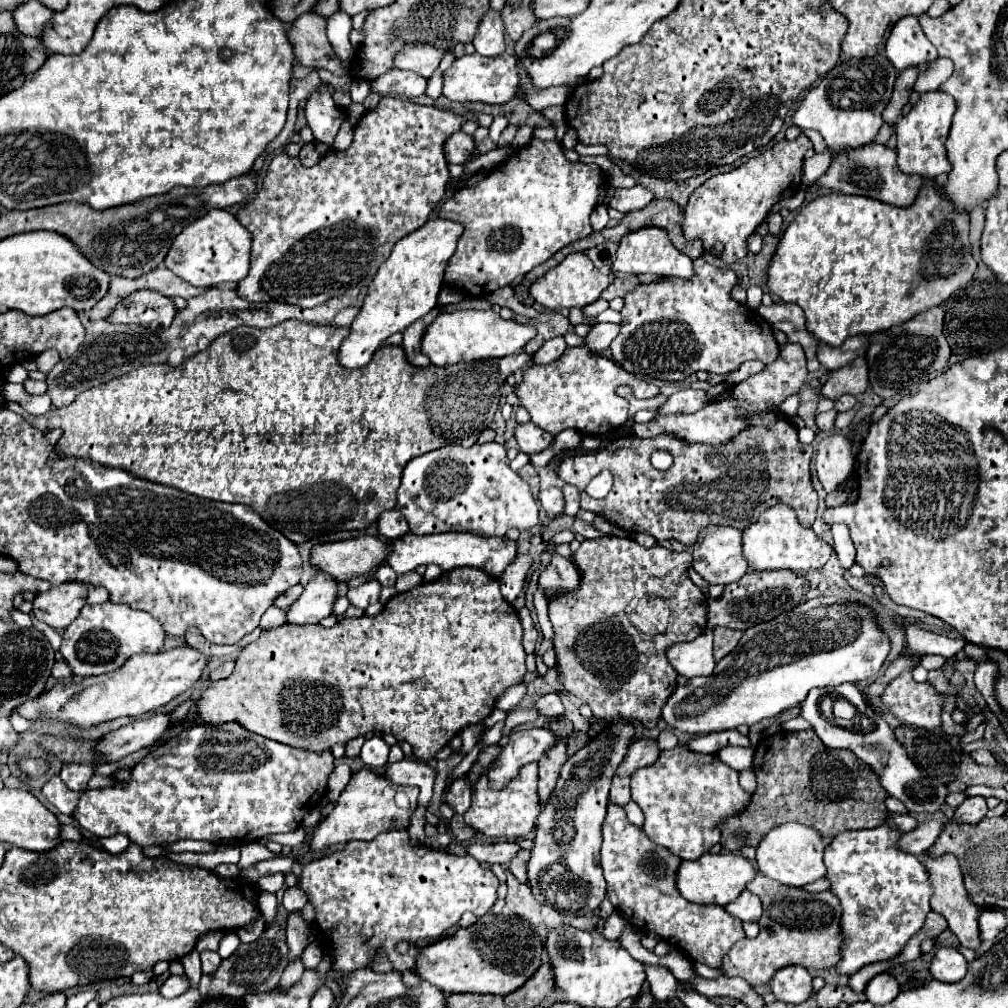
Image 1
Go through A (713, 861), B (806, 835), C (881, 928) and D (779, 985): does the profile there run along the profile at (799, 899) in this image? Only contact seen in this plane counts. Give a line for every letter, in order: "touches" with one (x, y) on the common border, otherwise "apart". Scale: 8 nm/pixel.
A: touches (751, 881)
B: touches (779, 881)
C: touches (838, 925)
D: touches (790, 965)

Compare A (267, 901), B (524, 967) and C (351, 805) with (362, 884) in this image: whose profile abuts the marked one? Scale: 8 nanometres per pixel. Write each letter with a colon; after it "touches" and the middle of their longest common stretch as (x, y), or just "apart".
A: apart
B: touches (415, 959)
C: touches (377, 835)

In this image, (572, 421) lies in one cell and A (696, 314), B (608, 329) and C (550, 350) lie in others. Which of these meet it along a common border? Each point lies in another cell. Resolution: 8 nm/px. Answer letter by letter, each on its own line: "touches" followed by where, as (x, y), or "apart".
A: touches (629, 371)
B: touches (591, 349)
C: touches (550, 361)

